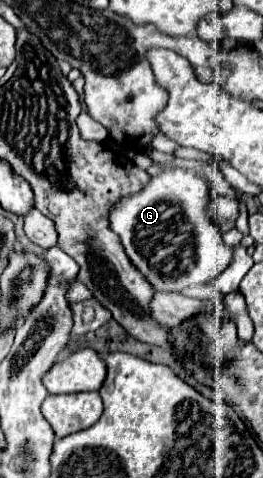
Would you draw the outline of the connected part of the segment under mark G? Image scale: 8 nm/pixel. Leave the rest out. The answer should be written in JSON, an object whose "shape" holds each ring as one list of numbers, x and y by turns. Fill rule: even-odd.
{"shape":[[174,167,158,173,140,193,116,201,108,213,108,219,110,229,120,237,128,259,156,291,180,293,182,289,210,283,232,263,232,247,222,241,220,229,208,217,208,185,192,169]]}

